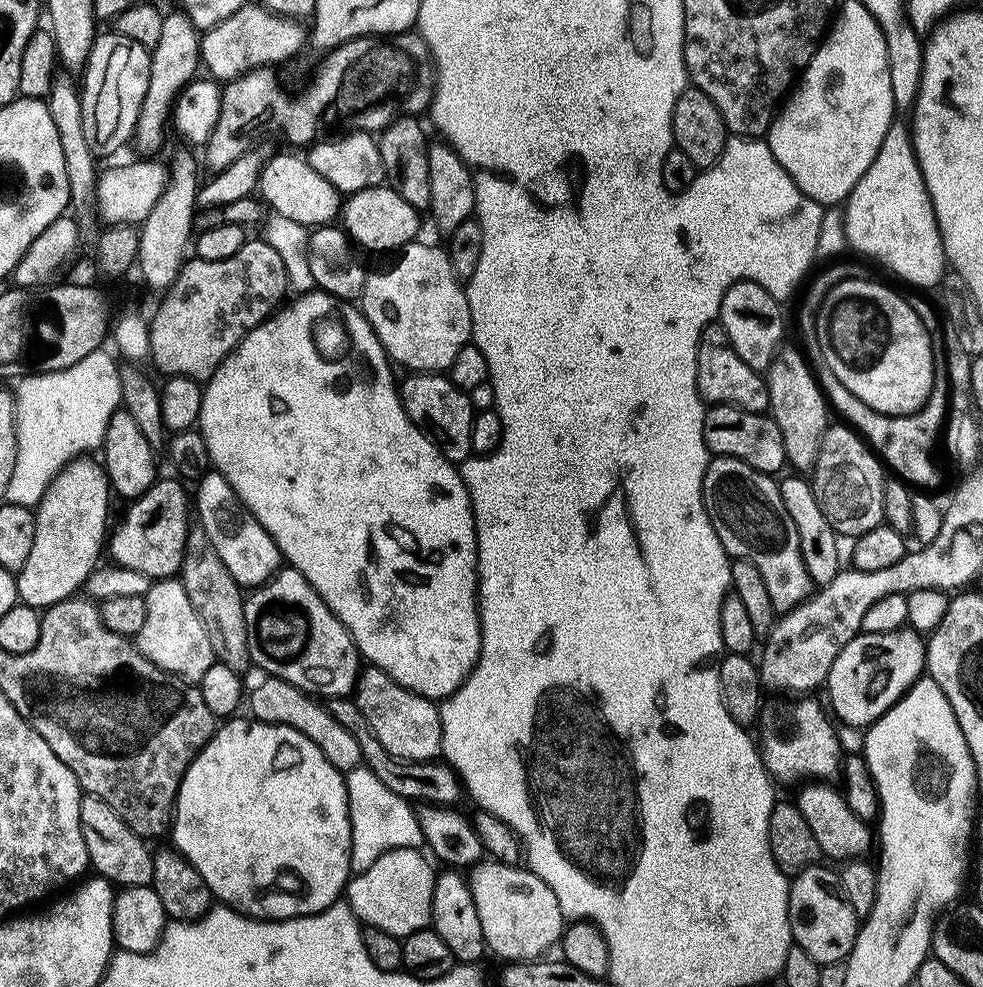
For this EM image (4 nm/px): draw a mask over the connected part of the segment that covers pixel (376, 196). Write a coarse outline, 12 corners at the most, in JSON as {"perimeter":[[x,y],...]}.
{"perimeter":[[391,186],[349,195],[342,227],[368,254],[421,239],[420,211]]}

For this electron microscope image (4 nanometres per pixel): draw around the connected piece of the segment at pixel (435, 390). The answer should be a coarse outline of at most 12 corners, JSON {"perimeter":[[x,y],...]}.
{"perimeter":[[444,374],[399,385],[406,414],[451,464],[473,459],[478,415]]}

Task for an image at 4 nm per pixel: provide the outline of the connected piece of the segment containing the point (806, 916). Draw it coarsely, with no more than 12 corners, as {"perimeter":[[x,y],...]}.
{"perimeter":[[807,868],[791,881],[795,947],[840,966],[862,920],[841,877]]}

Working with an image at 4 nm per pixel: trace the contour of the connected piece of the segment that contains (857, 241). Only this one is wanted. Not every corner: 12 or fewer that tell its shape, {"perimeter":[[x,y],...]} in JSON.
{"perimeter":[[907,123],[846,201],[851,251],[916,290],[944,237]]}

